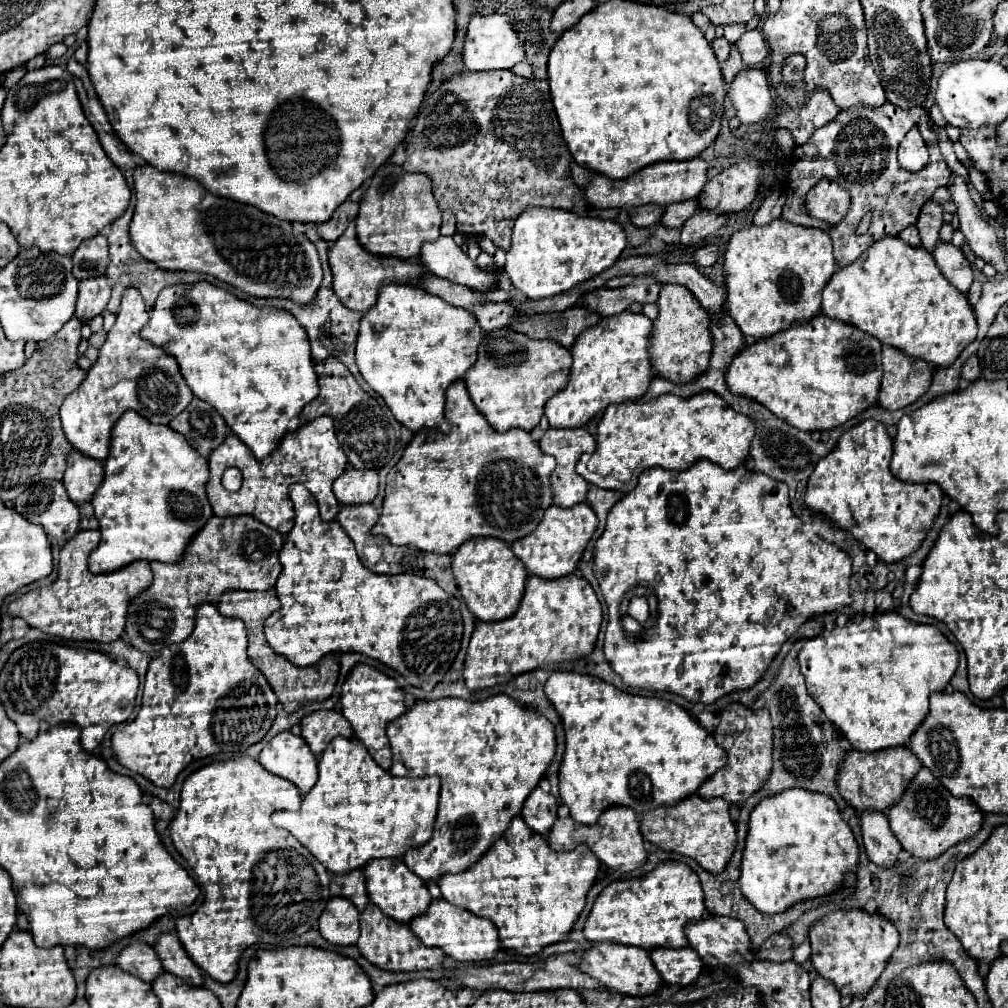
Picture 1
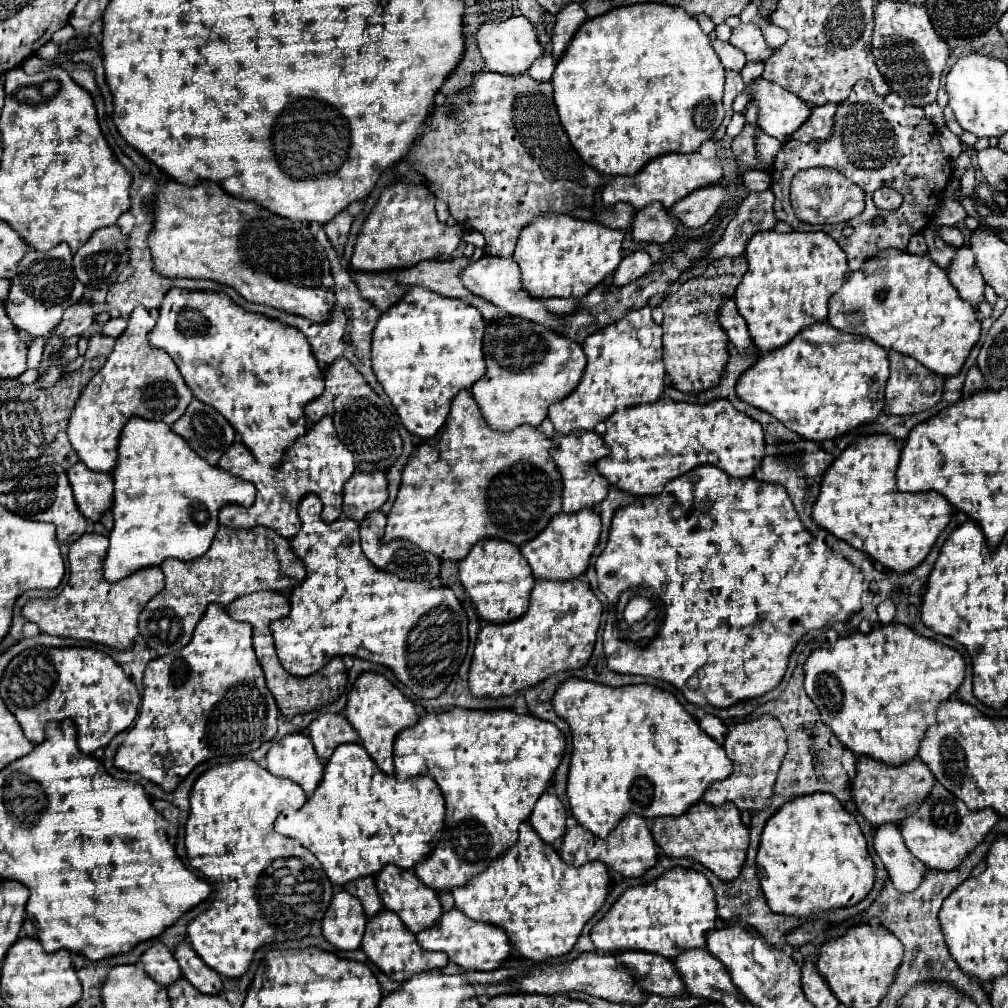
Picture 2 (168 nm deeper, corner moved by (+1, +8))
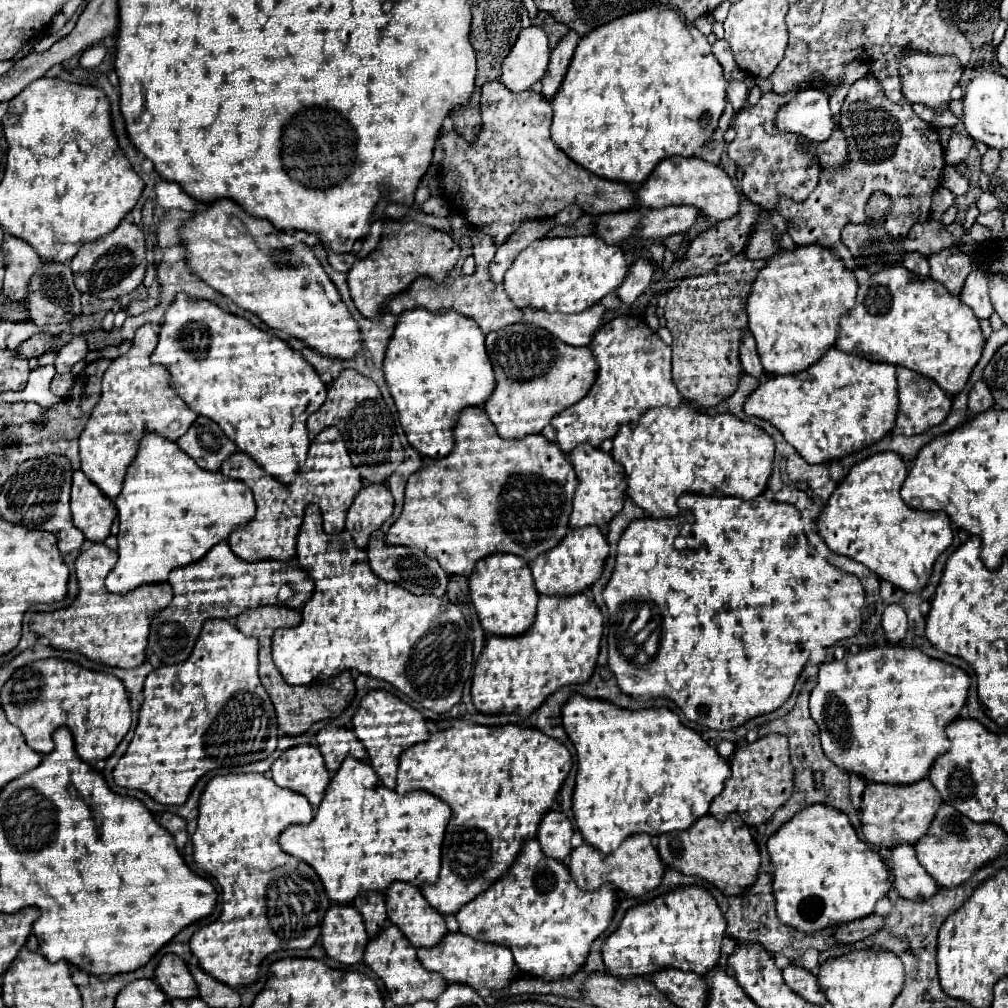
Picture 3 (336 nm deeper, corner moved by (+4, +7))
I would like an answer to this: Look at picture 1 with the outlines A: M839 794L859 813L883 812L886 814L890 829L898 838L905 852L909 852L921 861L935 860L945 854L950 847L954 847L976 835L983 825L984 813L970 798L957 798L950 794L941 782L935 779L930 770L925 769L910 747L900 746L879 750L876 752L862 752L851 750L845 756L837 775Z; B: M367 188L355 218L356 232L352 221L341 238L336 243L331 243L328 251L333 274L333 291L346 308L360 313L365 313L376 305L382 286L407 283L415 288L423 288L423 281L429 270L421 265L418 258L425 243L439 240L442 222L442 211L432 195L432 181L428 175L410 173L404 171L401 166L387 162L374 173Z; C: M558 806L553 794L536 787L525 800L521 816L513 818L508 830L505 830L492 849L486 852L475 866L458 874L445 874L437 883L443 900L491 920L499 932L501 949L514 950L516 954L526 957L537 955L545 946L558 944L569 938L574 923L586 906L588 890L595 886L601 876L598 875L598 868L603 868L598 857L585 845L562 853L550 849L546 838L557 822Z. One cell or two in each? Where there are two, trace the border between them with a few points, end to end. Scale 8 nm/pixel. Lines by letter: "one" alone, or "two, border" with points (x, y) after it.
A: two, border (922, 766), (905, 789), (903, 795), (884, 812)
B: two, border (356, 232), (357, 241), (369, 253), (392, 256), (399, 259), (417, 260)
C: two, border (521, 816), (522, 820), (531, 829), (545, 838)

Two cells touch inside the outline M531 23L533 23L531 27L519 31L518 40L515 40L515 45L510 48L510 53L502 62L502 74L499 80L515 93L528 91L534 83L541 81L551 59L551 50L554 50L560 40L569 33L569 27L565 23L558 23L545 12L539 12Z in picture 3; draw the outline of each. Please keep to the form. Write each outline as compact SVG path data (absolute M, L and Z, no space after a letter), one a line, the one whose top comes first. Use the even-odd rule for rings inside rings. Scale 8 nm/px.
M539 12L537 16L531 20L534 26L541 27L545 31L546 36L549 39L549 46L551 50L554 50L560 40L569 33L569 27L565 23L558 23L556 19L552 18L550 14L545 12Z
M541 27L519 31L518 40L502 62L500 82L515 93L530 90L546 74L551 59L549 39Z

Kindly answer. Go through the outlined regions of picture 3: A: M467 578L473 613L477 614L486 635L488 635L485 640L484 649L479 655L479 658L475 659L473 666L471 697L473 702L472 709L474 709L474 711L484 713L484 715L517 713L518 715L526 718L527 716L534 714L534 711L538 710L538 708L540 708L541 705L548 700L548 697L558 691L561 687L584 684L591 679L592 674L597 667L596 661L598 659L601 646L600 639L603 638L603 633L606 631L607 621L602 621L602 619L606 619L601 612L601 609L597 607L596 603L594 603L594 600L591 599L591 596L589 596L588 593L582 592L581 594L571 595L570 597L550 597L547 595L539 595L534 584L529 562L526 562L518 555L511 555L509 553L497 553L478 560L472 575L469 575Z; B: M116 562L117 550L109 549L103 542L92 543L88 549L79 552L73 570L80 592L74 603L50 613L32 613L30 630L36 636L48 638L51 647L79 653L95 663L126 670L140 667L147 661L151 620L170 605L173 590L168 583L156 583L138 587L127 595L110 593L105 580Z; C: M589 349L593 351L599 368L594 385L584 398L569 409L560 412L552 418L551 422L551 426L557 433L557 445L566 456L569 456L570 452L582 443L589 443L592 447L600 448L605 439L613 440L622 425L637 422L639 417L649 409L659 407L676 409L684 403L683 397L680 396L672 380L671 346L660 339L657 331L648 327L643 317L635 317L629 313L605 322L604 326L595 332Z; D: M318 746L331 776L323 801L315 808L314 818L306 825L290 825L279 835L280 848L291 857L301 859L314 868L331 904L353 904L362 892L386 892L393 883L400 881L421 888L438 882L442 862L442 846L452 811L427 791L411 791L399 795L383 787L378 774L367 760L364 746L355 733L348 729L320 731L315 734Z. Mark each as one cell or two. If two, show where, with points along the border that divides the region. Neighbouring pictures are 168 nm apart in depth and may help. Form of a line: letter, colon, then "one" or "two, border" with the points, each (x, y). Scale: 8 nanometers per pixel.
A: two, border (539, 595), (533, 623), (525, 632), (511, 636), (488, 636)
B: one
C: one
D: two, border (366, 760), (349, 756), (332, 775)

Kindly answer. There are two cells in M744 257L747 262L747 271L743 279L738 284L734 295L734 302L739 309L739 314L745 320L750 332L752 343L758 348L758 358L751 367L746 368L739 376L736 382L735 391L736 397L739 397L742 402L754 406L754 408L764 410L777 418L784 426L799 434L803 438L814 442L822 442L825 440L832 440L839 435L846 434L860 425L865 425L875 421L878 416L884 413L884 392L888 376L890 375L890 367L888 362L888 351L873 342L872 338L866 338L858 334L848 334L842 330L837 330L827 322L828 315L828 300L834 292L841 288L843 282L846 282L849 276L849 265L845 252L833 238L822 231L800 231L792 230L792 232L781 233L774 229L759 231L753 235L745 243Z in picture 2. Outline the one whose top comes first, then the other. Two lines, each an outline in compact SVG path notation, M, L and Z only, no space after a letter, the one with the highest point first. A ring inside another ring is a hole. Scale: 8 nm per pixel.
M774 229L759 231L745 243L744 257L748 267L737 286L734 302L747 323L752 343L759 353L780 349L807 326L826 321L829 297L841 288L850 273L845 252L829 234L822 231L793 229L784 234Z
M827 321L816 322L800 331L780 349L759 353L751 367L746 368L736 382L736 397L742 402L764 410L784 426L814 442L832 440L860 425L875 421L884 413L884 392L890 367L888 351L858 334L837 330Z

